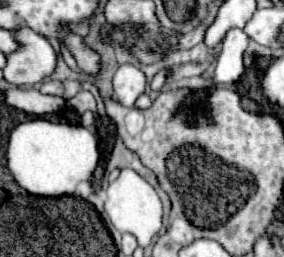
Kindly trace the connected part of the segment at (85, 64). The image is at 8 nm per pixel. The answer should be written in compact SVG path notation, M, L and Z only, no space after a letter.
M67 29L65 41L67 41L69 51L71 51L73 57L77 59L77 65L83 69L83 73L97 77L97 75L101 73L101 57L99 57L99 53L93 51L93 49L83 41L83 37L71 33L69 29Z

